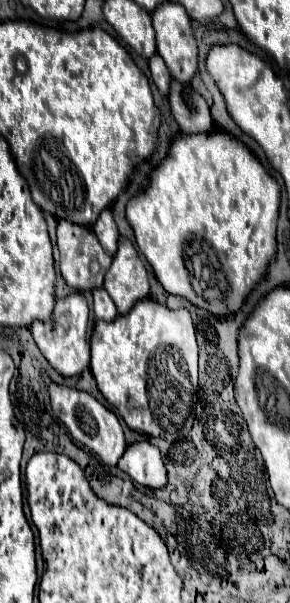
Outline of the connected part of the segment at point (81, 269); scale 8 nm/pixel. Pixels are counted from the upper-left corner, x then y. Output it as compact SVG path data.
M60 221L58 223L58 249L60 249L60 271L64 281L72 287L72 289L94 289L94 287L102 287L104 283L104 275L112 263L112 257L106 255L106 251L100 247L96 235L92 229L70 223L70 221Z

